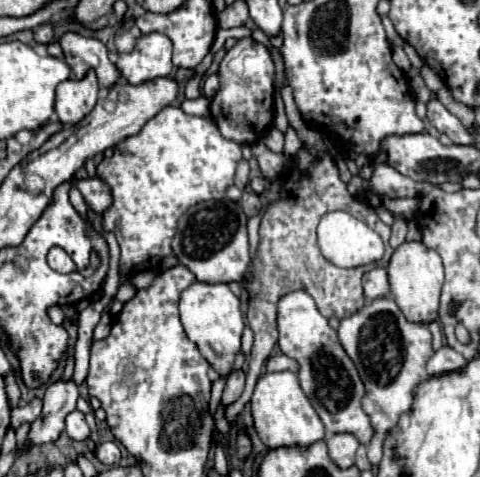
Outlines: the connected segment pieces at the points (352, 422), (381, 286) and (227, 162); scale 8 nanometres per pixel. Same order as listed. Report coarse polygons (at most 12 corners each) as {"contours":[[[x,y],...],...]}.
{"contours":[[[305,291],[279,301],[279,347],[327,433],[369,445],[365,387]],[[375,267],[363,275],[369,301],[389,295],[387,271]],[[163,108],[97,177],[119,275],[157,271],[179,217],[223,199],[241,145]]]}

